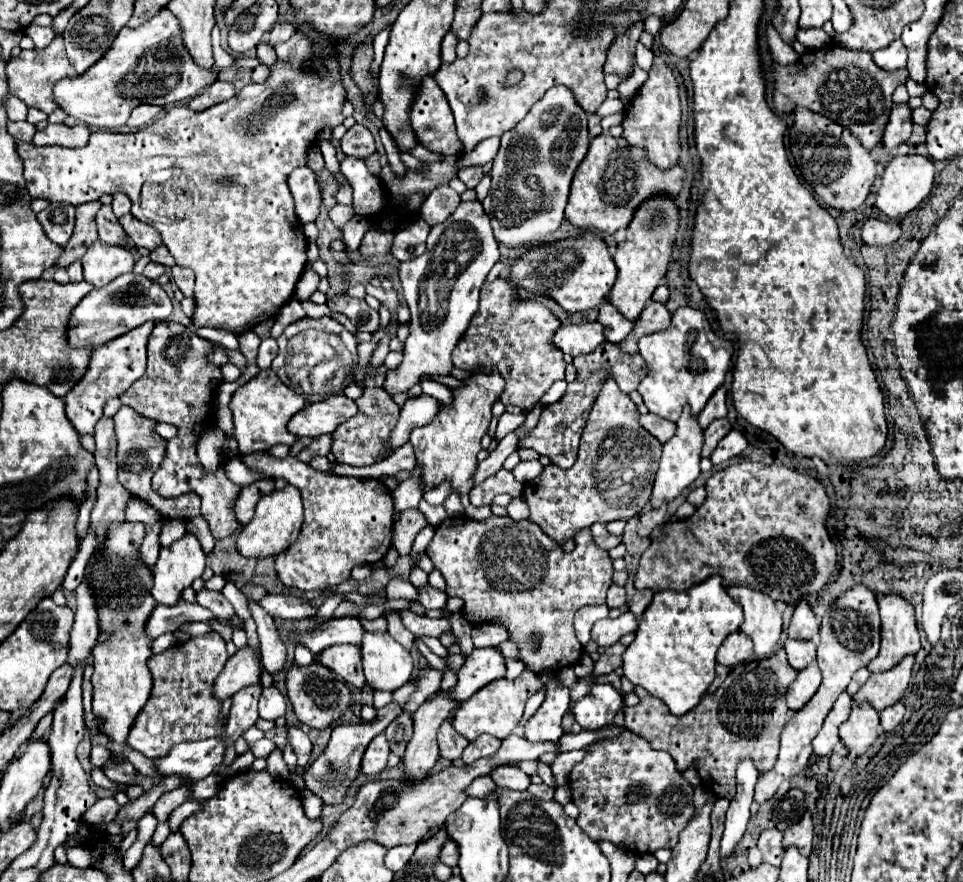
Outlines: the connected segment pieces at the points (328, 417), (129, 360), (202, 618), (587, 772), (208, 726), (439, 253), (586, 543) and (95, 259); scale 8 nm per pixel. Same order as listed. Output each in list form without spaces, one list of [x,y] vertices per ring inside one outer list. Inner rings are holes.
[[[342,394],[328,396],[322,402],[308,404],[304,410],[292,416],[288,422],[288,432],[298,438],[302,436],[316,438],[322,434],[332,434],[340,424],[344,424],[356,412],[358,408],[354,400],[348,400]]]
[[[144,322],[140,328],[134,328],[132,332],[92,350],[86,374],[64,398],[66,416],[68,416],[70,424],[74,426],[74,430],[80,432],[78,434],[80,438],[86,434],[94,436],[94,426],[102,418],[102,408],[104,408],[106,400],[124,394],[144,374],[144,370],[146,370],[146,344],[152,334],[152,328],[154,328],[154,322]]]
[[[180,600],[174,606],[158,604],[146,624],[146,632],[148,636],[158,638],[160,634],[176,632],[186,622],[210,622],[210,620],[220,620],[220,618],[214,616],[208,608],[202,608],[200,604],[188,604],[184,600]]]
[[[628,730],[616,738],[596,740],[584,750],[584,760],[568,776],[572,800],[580,810],[578,826],[592,840],[608,840],[634,854],[674,848],[678,834],[694,816],[694,788],[676,770],[672,756],[654,750],[644,738]]]
[[[212,632],[208,636],[190,638],[188,642],[176,642],[166,652],[154,654],[148,660],[148,668],[150,668],[150,672],[154,676],[152,694],[150,694],[146,706],[138,712],[138,716],[136,716],[136,720],[134,720],[132,728],[130,728],[128,746],[142,752],[146,758],[154,760],[154,758],[160,758],[160,756],[168,754],[168,750],[174,744],[204,740],[204,738],[212,738],[212,736],[222,736],[226,722],[220,720],[220,702],[212,696],[212,684],[214,684],[216,676],[220,674],[220,670],[224,668],[226,660],[228,660],[226,642],[218,632]]]
[[[474,200],[474,202],[460,202],[456,212],[444,224],[438,224],[430,230],[428,242],[426,242],[426,252],[400,266],[398,276],[402,280],[402,290],[404,290],[404,298],[408,302],[408,308],[412,312],[412,320],[410,320],[410,334],[406,338],[404,360],[394,372],[386,374],[386,382],[382,386],[388,392],[388,396],[410,390],[420,380],[422,374],[448,376],[450,368],[454,366],[450,360],[450,354],[452,354],[456,342],[466,332],[466,328],[468,328],[468,324],[470,324],[470,320],[478,308],[478,292],[480,292],[482,282],[486,280],[488,272],[492,270],[492,266],[500,258],[502,256],[500,256],[498,242],[496,242],[492,228],[490,228],[490,220],[488,220],[482,204]]]
[[[452,516],[444,520],[426,548],[434,568],[438,568],[446,580],[444,592],[448,596],[460,596],[464,600],[462,616],[470,624],[484,622],[500,622],[508,630],[508,640],[518,646],[518,660],[524,662],[526,670],[532,672],[558,672],[566,666],[572,666],[582,656],[582,644],[576,642],[574,634],[574,614],[582,606],[604,604],[606,592],[612,584],[612,560],[606,550],[598,548],[592,532],[588,528],[576,534],[576,548],[572,552],[564,552],[560,544],[556,544],[550,536],[540,532],[538,524],[532,520],[512,520],[510,516],[488,516],[486,520],[472,520],[466,516]],[[530,632],[542,634],[542,648],[534,650],[530,642]]]
[[[96,240],[96,244],[90,244],[86,254],[82,256],[82,266],[84,280],[100,288],[118,278],[120,274],[132,272],[134,256],[124,246],[112,246]]]

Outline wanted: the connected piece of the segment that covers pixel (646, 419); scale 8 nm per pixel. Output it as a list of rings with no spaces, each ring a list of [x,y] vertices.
[[[652,414],[640,416],[640,426],[644,430],[648,430],[662,444],[668,442],[674,436],[674,432],[676,432],[676,424],[674,422],[668,422],[668,420],[664,420],[660,416],[652,416]]]

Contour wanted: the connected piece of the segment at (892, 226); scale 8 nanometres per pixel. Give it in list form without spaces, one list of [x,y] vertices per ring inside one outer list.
[[[870,218],[862,226],[862,240],[868,246],[890,246],[902,236],[900,224],[894,220],[876,220]]]

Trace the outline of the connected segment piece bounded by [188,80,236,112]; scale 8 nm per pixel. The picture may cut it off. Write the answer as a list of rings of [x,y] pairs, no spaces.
[[[218,80],[216,84],[208,86],[202,94],[194,96],[194,98],[190,100],[188,108],[194,110],[194,112],[208,110],[210,106],[216,106],[216,104],[220,104],[220,102],[224,102],[224,100],[230,100],[230,98],[234,96],[234,92],[236,92],[236,90],[234,90],[234,86],[232,86],[230,82],[222,82],[222,80]]]

